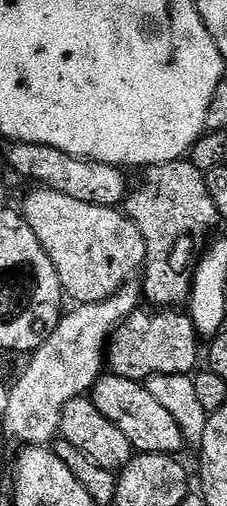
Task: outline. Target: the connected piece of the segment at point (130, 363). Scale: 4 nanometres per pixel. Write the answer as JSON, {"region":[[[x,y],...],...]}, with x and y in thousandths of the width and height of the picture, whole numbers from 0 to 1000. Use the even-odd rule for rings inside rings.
{"region":[[[604,613],[524,642],[485,680],[489,733],[507,741],[648,755],[687,743],[833,743],[863,727],[881,688],[863,682],[872,658],[824,623],[789,625],[789,615],[740,613],[714,625],[648,625],[634,613]],[[493,692],[493,700],[489,700]]]}

